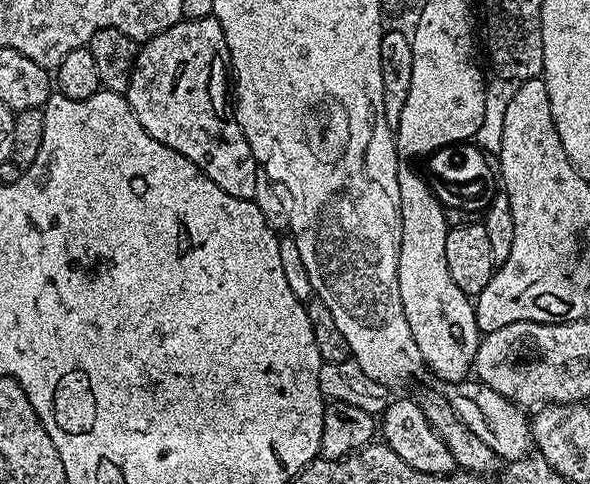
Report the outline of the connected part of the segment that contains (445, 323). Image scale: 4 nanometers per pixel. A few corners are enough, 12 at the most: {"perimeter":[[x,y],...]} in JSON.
{"perimeter":[[398,166],[400,303],[425,368],[467,380],[480,330],[448,275],[447,210]]}

